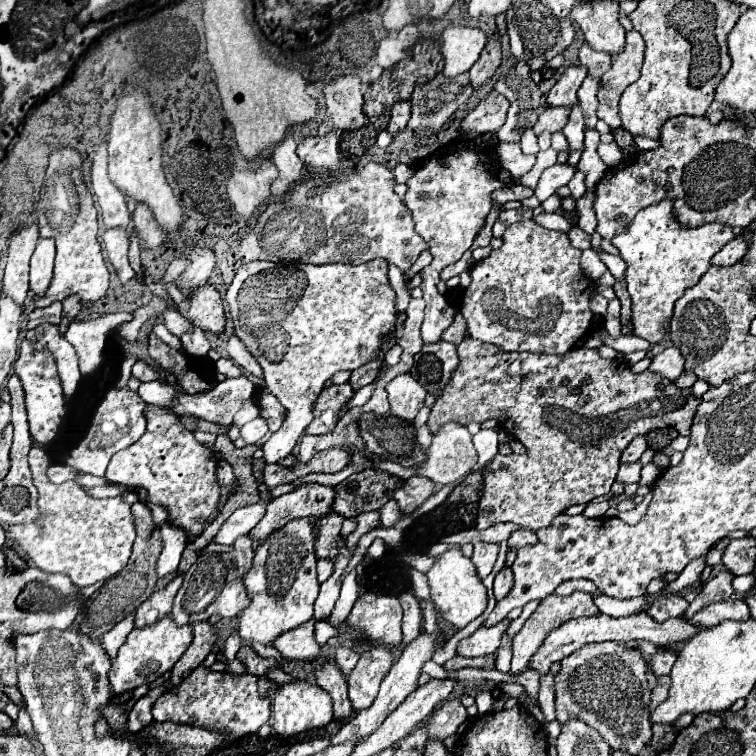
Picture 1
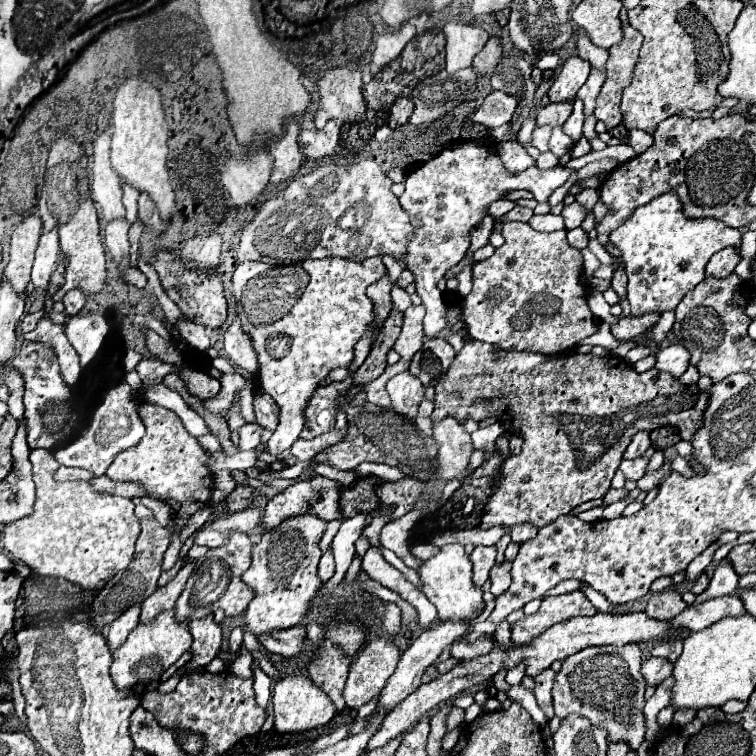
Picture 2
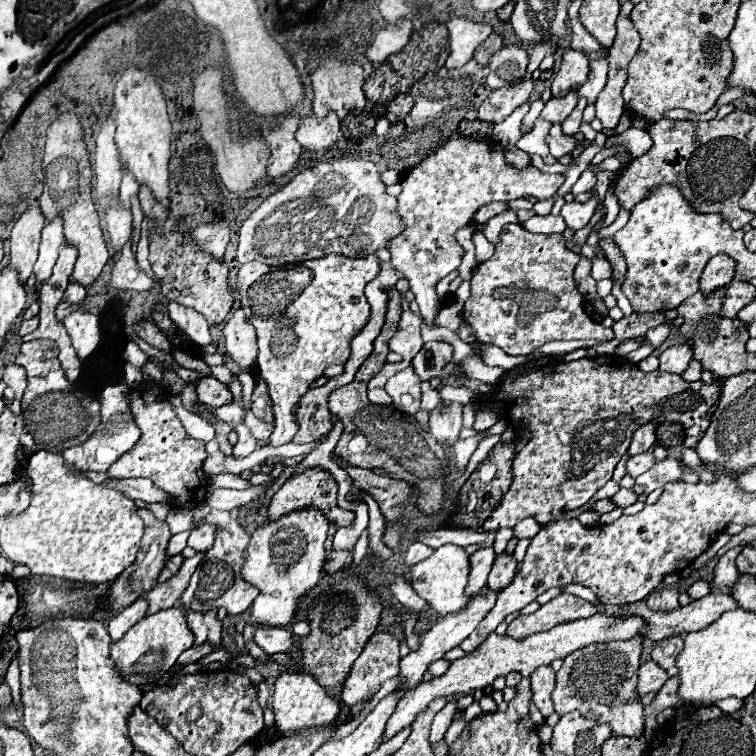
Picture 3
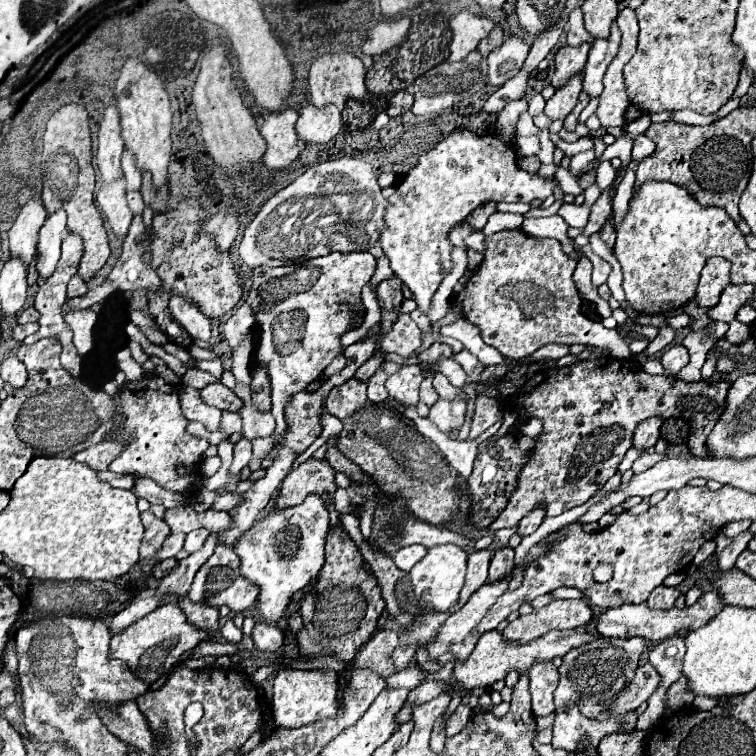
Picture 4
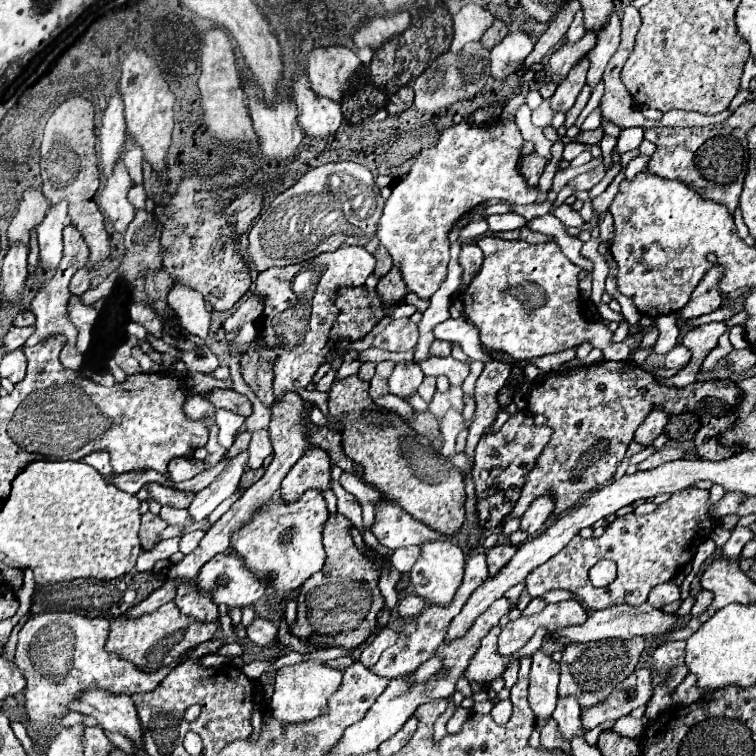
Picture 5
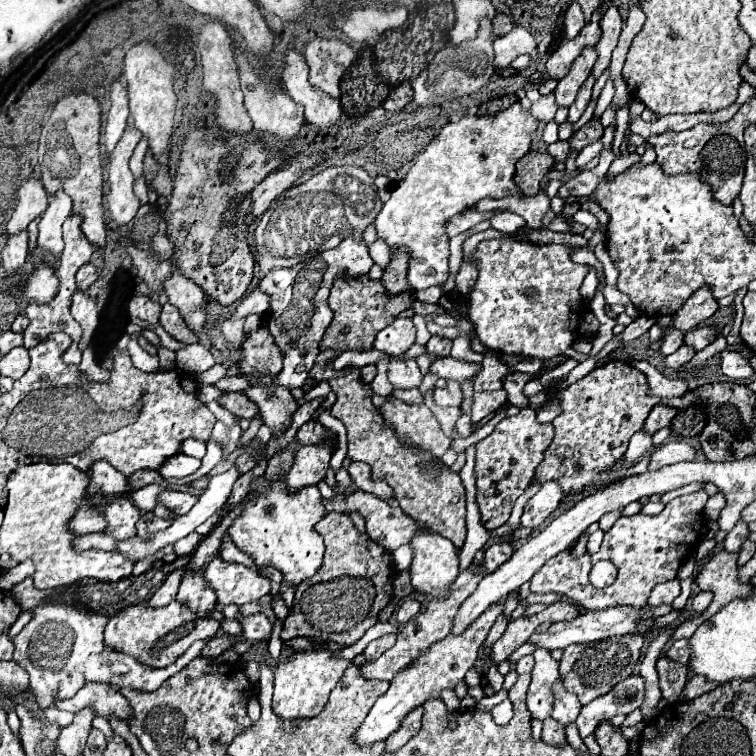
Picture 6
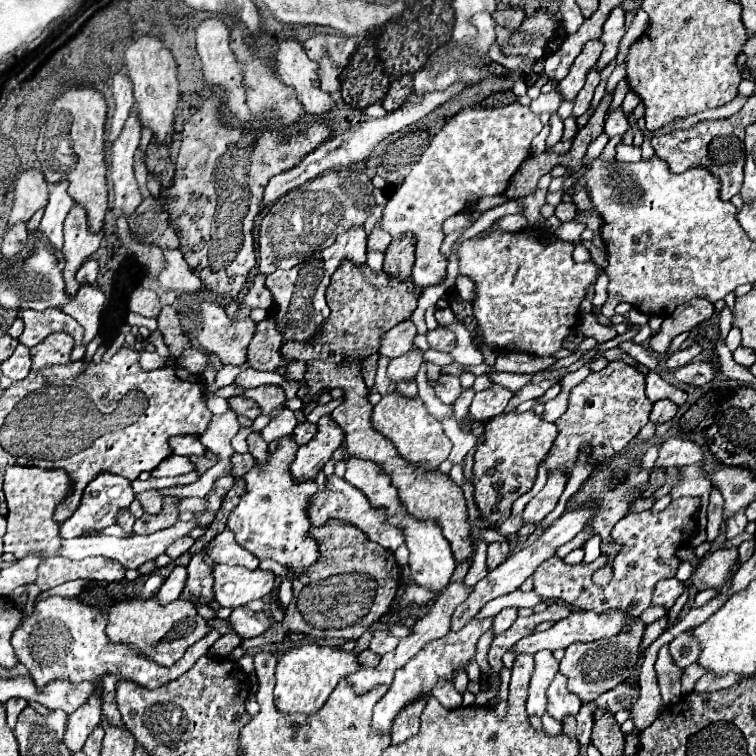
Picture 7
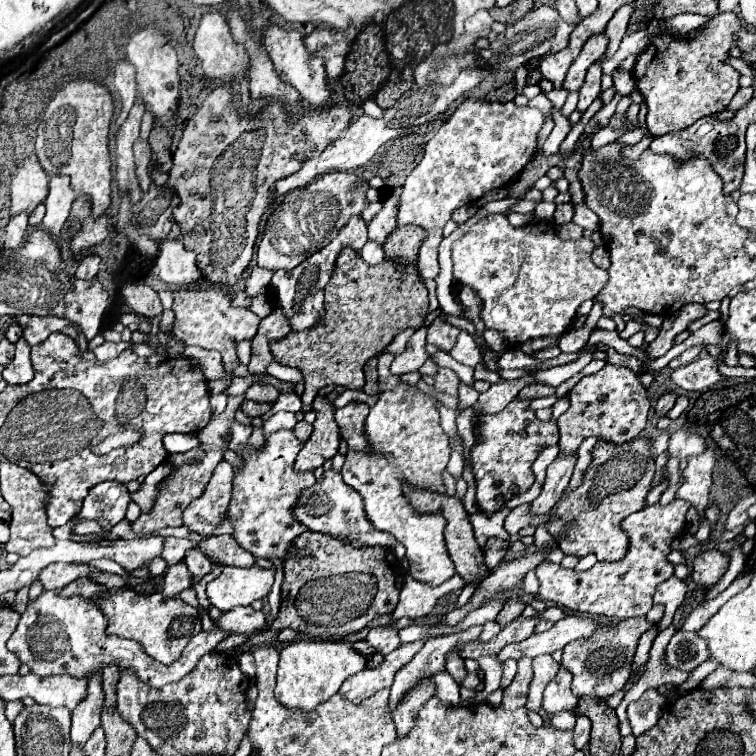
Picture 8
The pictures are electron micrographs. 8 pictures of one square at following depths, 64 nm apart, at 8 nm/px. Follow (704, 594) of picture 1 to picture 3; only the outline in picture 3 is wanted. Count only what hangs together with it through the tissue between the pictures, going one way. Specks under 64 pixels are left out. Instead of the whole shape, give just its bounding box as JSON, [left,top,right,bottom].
[712,546,742,590]

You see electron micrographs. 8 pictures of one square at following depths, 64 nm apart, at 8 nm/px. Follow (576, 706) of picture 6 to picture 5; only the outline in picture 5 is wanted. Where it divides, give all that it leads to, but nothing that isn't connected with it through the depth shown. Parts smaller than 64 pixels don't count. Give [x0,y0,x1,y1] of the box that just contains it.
[552,696,584,740]

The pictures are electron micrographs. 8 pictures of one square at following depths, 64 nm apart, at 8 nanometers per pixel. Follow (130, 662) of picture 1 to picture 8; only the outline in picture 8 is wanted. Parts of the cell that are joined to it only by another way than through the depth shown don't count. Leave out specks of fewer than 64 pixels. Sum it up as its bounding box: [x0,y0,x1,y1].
[60,578,202,664]

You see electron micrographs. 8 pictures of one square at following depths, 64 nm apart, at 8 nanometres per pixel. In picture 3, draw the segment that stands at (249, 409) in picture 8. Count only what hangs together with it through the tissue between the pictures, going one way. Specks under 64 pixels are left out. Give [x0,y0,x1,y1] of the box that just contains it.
[194,376,232,408]

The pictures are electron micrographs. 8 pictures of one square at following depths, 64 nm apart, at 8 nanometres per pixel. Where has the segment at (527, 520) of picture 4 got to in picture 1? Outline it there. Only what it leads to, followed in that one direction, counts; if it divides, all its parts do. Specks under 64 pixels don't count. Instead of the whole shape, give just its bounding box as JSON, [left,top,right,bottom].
[508,530,536,550]

